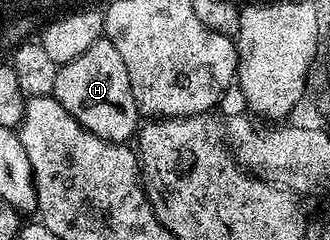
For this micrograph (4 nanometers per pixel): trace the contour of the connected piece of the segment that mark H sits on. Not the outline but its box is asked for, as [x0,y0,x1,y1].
[55,38,140,146]

